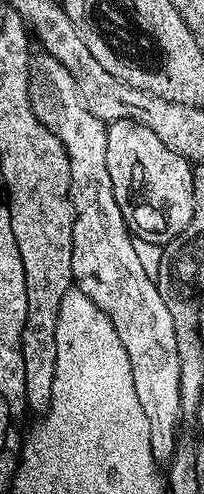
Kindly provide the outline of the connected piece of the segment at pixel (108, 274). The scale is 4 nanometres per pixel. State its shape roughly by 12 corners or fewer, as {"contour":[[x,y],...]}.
{"contour":[[59,62],[30,103],[64,144],[73,285],[112,320],[154,461],[180,441],[171,303],[108,176],[107,123]]}

